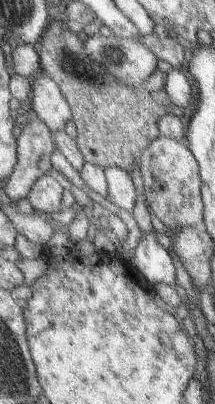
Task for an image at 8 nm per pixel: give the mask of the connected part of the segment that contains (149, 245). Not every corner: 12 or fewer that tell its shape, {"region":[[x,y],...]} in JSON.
{"region":[[155,231],[133,264],[151,284],[177,285],[177,267]]}

